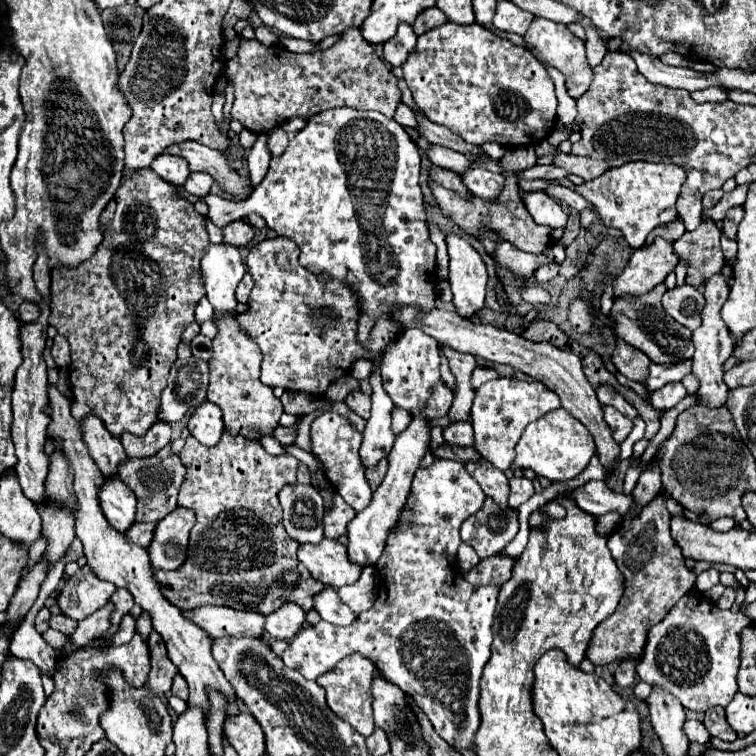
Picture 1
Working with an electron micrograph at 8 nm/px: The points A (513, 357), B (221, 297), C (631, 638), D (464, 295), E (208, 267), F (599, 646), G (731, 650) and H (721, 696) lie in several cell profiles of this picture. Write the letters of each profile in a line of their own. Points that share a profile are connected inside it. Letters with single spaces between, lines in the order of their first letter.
A
B E
C F
D
G H

